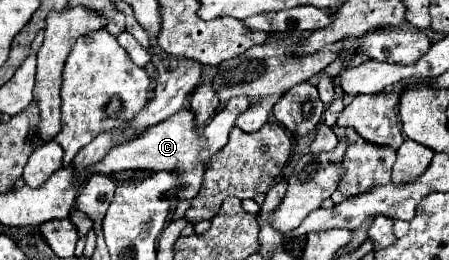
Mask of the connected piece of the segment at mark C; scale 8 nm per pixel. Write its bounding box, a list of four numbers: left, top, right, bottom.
[86,96,248,198]

